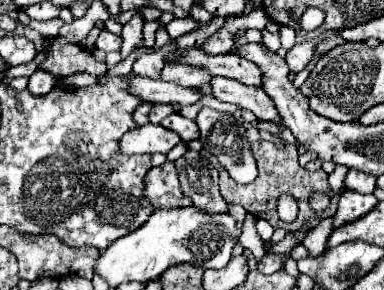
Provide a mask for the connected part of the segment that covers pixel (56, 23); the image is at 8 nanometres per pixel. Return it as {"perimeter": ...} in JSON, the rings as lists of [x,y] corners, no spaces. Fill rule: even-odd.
{"perimeter":[[[55,18],[55,20],[47,20],[47,22],[31,22],[31,28],[33,30],[37,30],[41,36],[47,36],[47,38],[51,38],[51,36],[57,36],[59,34],[59,30],[61,30],[61,26],[63,26],[65,22],[61,20],[61,18]]]}

